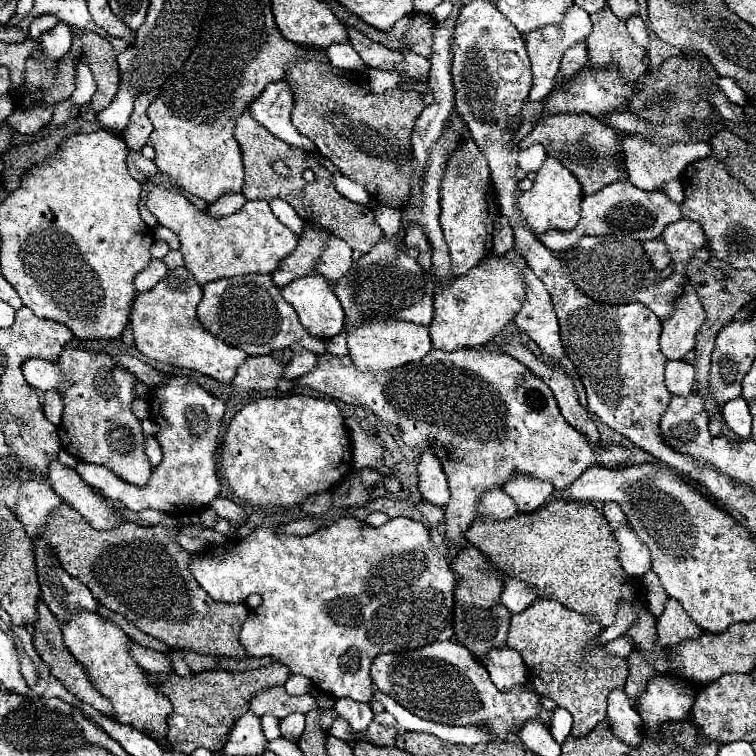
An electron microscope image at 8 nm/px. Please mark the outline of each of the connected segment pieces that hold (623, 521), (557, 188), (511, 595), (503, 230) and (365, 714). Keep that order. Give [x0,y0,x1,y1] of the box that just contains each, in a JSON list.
[[603,503,627,531],[517,157,583,235],[501,575,539,613],[493,215,513,255],[335,699,373,735]]

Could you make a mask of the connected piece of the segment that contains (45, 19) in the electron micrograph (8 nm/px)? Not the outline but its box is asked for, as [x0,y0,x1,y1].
[29,13,59,39]

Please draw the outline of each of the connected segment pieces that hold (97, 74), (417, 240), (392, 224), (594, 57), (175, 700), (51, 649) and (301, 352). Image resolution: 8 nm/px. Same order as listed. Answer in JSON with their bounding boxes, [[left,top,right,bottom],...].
[[79,31,119,113],[405,225,431,271],[375,205,401,237],[587,7,647,81],[147,663,289,753],[33,601,115,717],[285,345,317,380]]

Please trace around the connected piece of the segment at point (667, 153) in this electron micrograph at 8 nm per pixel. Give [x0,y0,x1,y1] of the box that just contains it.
[621,135,711,191]

